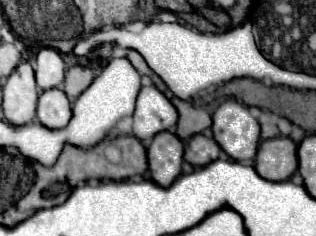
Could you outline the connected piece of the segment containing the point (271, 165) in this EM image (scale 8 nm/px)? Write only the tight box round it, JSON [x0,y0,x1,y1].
[254,136,298,180]

